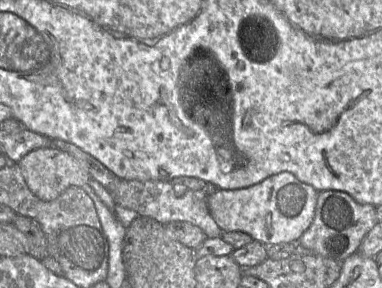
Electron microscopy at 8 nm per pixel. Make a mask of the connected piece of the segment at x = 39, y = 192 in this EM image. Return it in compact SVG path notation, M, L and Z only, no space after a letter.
M39 148L18 163L30 191L42 201L56 199L69 187L82 187L91 177L73 156L55 148Z

